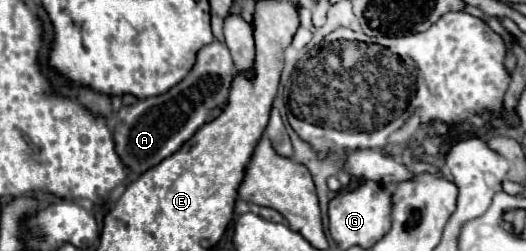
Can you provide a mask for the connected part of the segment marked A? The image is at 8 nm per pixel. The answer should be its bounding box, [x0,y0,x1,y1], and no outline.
[113,41,235,175]

